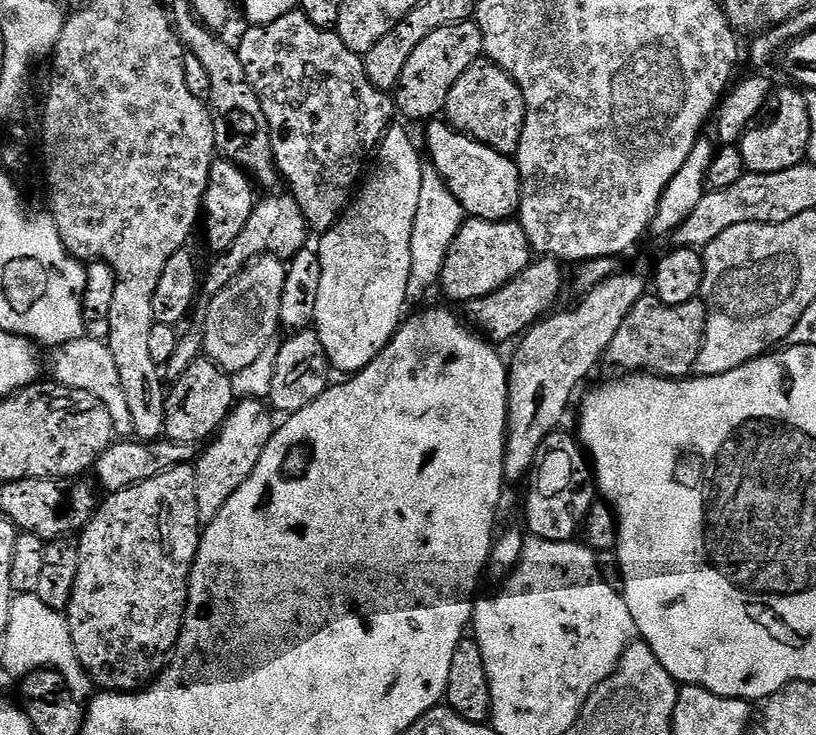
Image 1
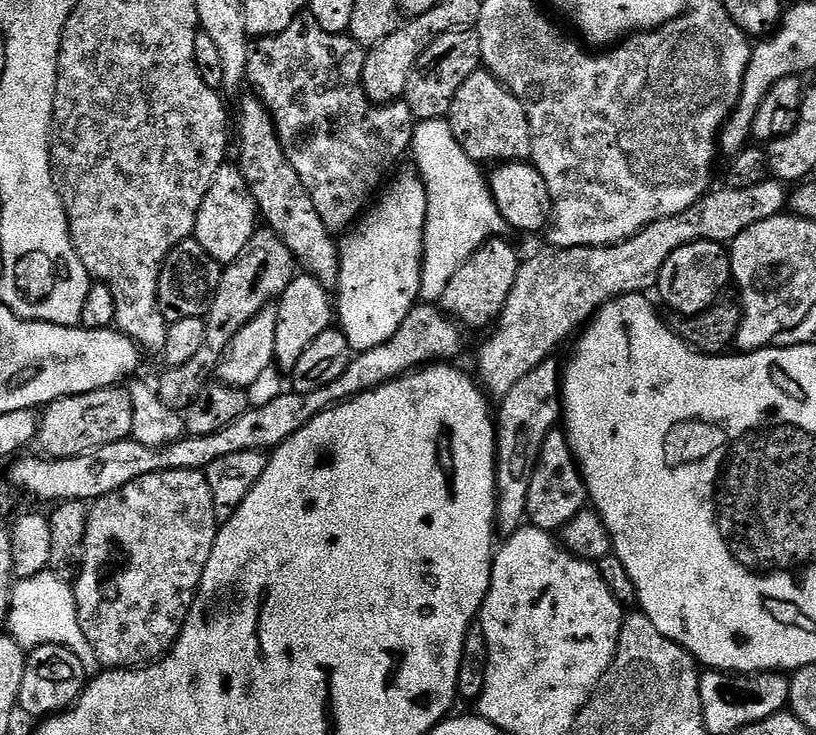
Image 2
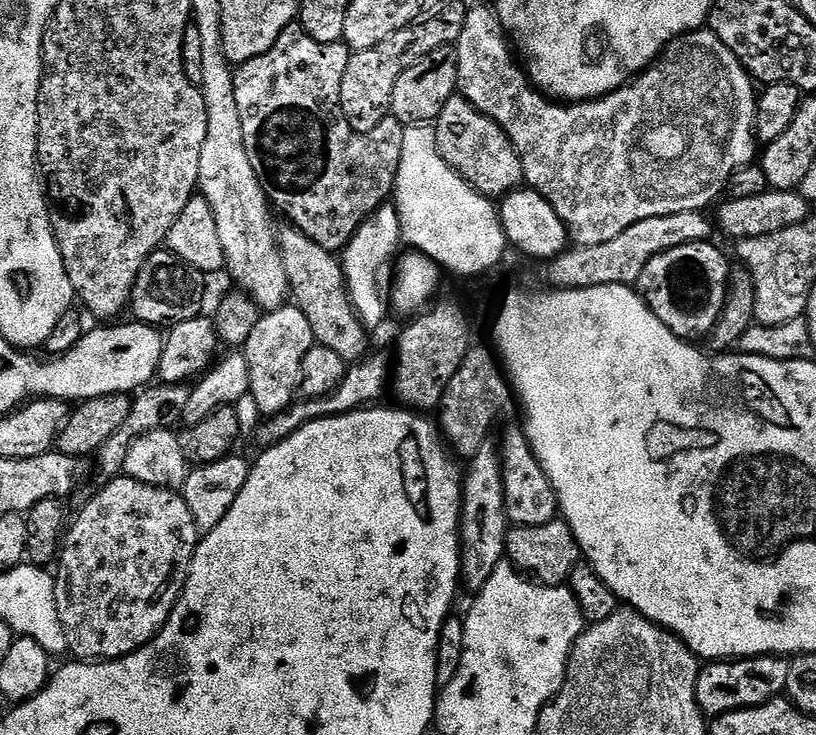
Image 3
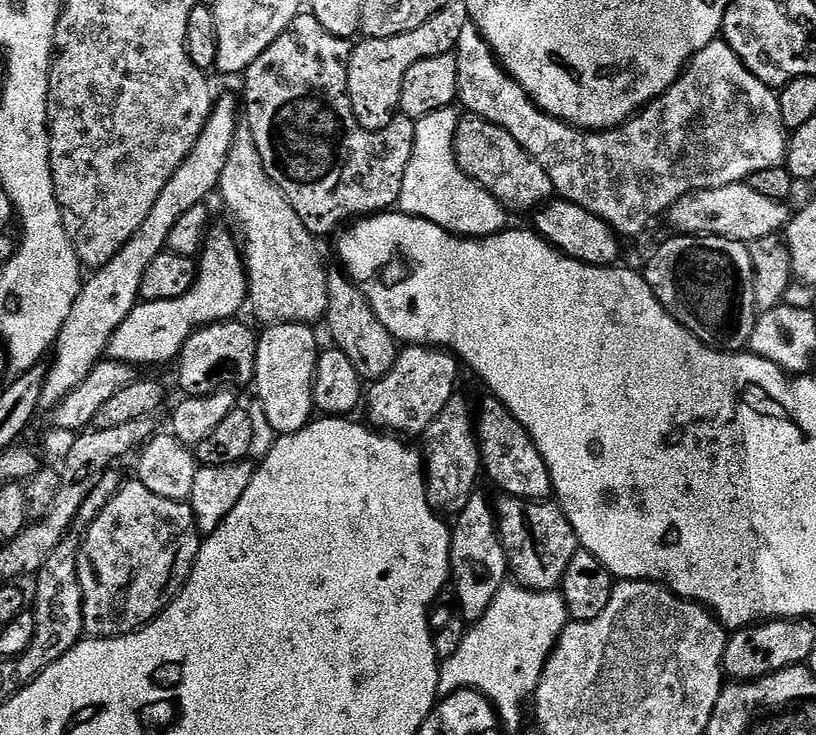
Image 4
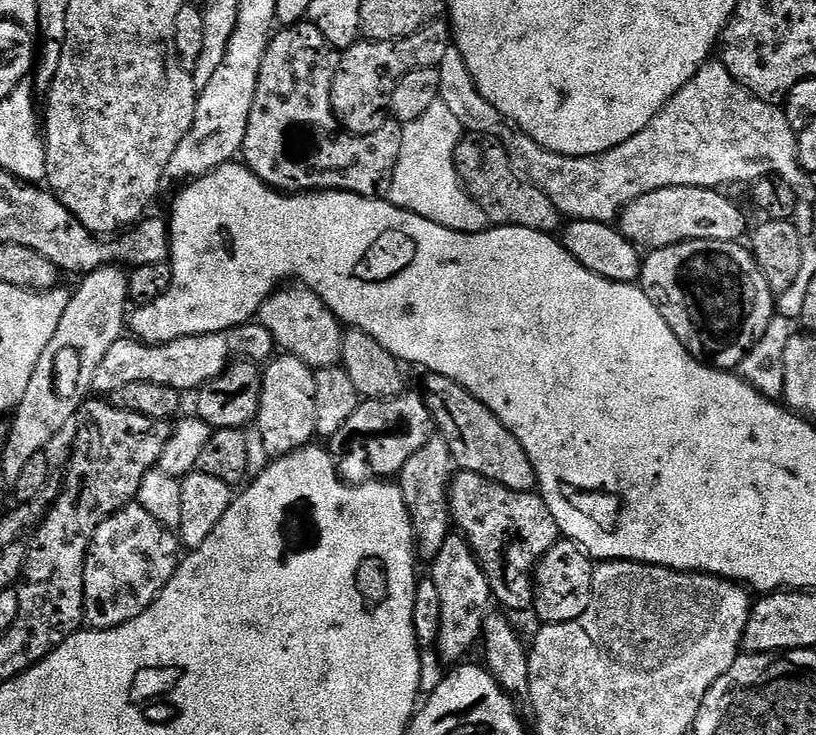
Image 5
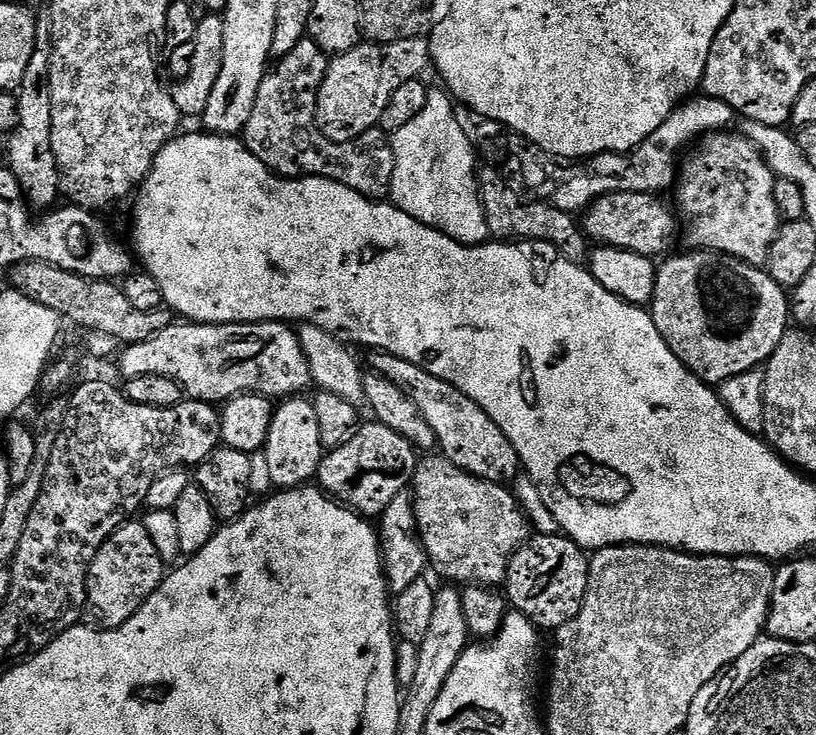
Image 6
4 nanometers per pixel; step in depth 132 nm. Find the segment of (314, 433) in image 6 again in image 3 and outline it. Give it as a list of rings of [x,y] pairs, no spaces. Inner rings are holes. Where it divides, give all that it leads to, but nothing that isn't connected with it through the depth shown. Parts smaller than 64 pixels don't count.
[[[287,304],[261,315],[246,343],[246,354],[251,366],[250,400],[256,403],[261,417],[277,416],[294,402],[300,383],[302,358],[306,358],[312,347],[314,339],[310,322],[298,305]]]

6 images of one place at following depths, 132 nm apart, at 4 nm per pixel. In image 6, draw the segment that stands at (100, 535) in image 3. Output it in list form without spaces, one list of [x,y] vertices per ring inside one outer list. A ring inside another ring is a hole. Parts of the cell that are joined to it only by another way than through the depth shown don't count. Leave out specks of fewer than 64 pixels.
[[[129,522],[115,532],[98,550],[88,568],[88,604],[96,607],[103,623],[119,626],[126,623],[140,607],[158,590],[166,575],[166,562],[150,538],[150,530],[142,522]]]

